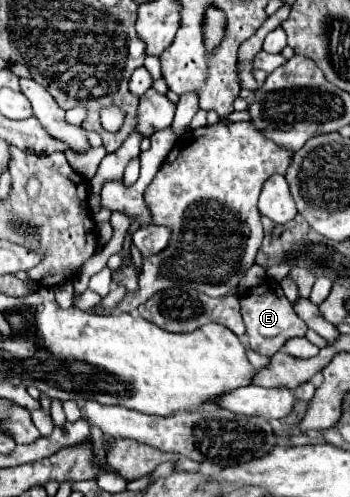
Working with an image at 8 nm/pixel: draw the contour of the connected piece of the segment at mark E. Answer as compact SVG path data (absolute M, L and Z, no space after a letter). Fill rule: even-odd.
M265 278L259 286L251 288L241 298L241 314L243 314L245 328L247 328L247 344L263 356L273 356L275 352L281 350L285 340L293 338L293 336L305 336L305 332L307 332L305 322L295 314L293 306L285 298L279 282L275 282L271 278Z

